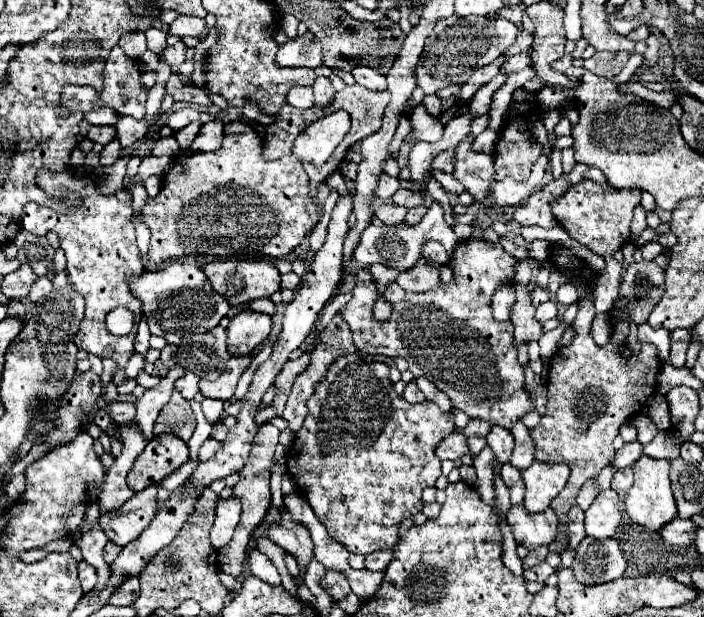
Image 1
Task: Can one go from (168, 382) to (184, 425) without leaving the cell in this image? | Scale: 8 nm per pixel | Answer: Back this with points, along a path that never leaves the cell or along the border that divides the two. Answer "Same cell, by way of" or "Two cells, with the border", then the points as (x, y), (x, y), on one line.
Two cells, with the border (155, 436), (153, 430), (158, 415), (160, 414), (160, 411), (164, 408), (164, 405), (168, 403), (169, 398), (172, 396), (173, 393)

